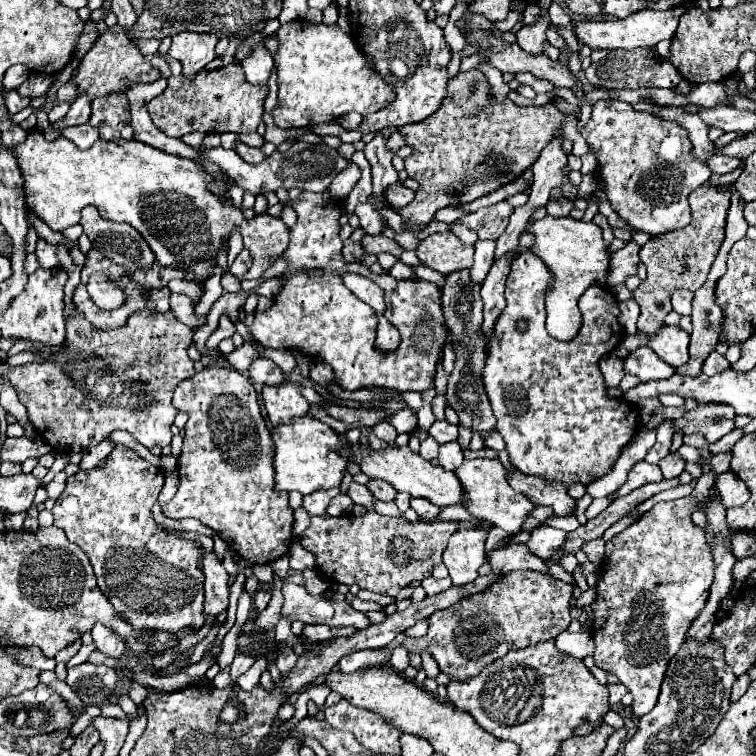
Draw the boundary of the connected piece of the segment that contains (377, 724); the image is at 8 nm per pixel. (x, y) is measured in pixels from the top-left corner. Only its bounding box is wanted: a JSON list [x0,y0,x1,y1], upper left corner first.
[325,700,401,754]

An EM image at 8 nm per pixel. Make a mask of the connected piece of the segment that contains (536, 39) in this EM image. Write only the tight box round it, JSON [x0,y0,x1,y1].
[517,10,549,54]

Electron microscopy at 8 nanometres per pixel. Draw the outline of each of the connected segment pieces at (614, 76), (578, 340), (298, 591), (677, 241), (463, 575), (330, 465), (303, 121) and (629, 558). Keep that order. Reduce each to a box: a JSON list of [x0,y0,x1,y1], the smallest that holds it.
[[585,48,683,88],[483,250,639,486],[270,556,371,630],[633,182,729,336],[443,522,487,586],[271,416,349,494],[271,20,395,128],[587,474,713,716]]

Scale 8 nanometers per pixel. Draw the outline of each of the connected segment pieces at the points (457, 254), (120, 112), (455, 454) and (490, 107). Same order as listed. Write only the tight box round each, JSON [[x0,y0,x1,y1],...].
[[417,232,473,274],[89,92,133,140],[437,442,465,472],[399,70,589,230]]

